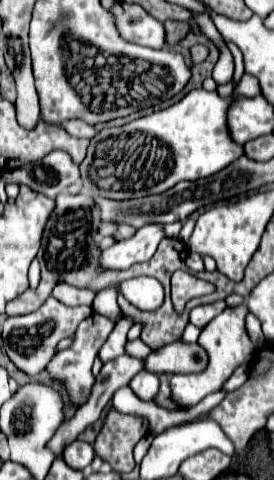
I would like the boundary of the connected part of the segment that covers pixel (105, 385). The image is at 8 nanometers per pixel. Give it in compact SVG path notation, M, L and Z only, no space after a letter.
M120 355L120 357L116 357L116 359L108 361L108 363L104 363L100 375L96 377L94 391L92 391L88 403L82 405L70 421L66 421L66 423L62 423L62 425L58 427L58 431L54 433L54 437L48 441L48 449L52 449L52 453L58 457L58 455L64 451L66 445L70 445L70 443L72 443L72 441L74 441L74 439L76 439L88 425L92 425L92 423L102 415L102 411L104 411L104 407L110 403L112 395L114 395L120 387L128 385L130 379L132 379L136 373L140 373L142 369L144 369L144 359L136 359L136 357L132 357L132 355Z

